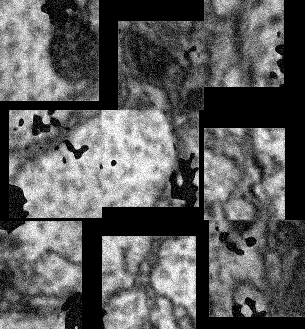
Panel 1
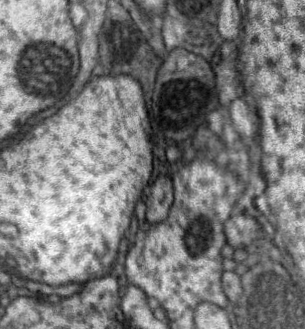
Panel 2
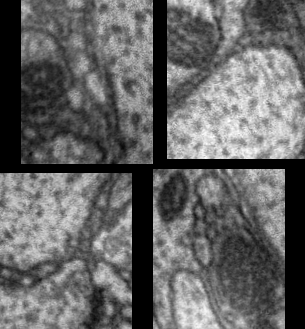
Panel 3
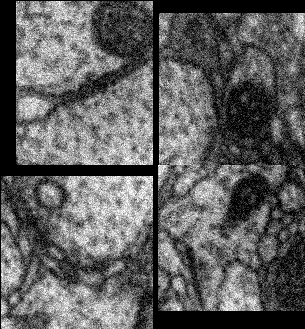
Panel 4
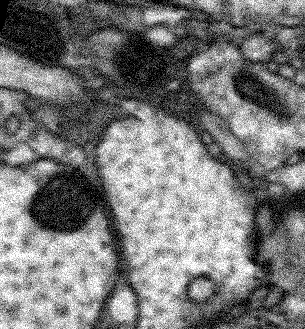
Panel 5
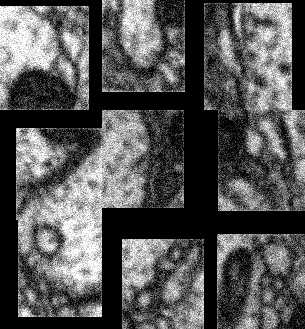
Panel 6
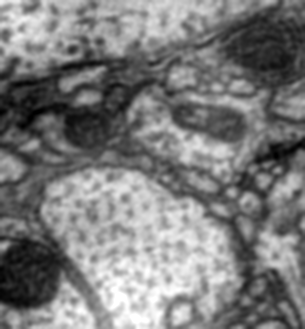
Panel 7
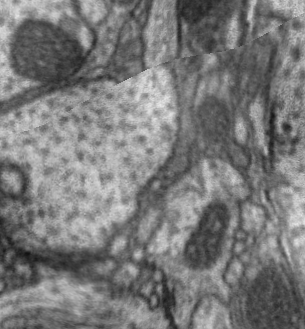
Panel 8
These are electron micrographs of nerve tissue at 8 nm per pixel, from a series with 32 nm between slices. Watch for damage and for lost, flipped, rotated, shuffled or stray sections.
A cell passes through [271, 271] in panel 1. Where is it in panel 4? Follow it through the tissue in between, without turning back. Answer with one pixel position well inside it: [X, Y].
[269, 245]

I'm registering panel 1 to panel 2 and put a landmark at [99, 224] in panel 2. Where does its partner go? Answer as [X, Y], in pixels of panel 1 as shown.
[117, 256]

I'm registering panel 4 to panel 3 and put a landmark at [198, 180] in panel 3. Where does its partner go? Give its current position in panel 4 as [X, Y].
[280, 184]

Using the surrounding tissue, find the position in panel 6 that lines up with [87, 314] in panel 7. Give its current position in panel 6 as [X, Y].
[37, 175]

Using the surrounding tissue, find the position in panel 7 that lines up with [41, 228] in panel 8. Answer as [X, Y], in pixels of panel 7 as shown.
[218, 276]

